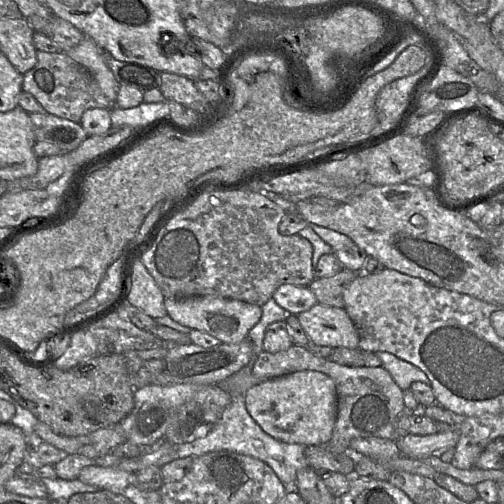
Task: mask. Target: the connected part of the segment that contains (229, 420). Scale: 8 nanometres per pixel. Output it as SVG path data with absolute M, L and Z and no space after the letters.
M232 394L231 402L208 434L191 442L176 445L175 451L176 459L197 457L216 451L232 451L259 459L273 469L287 489L295 489L298 472L309 467L304 455L305 446L285 443L267 434L247 411L244 395Z

